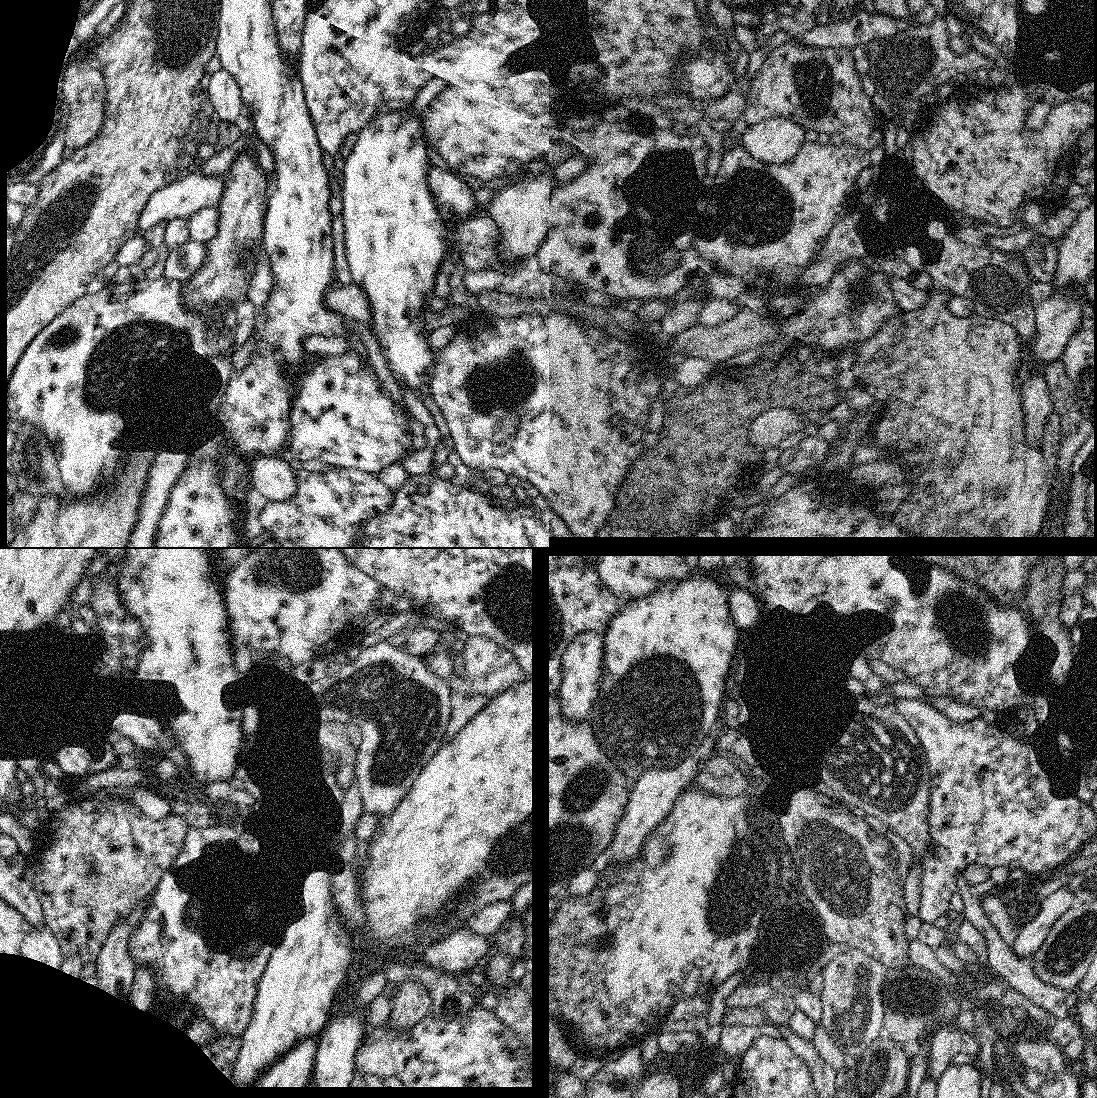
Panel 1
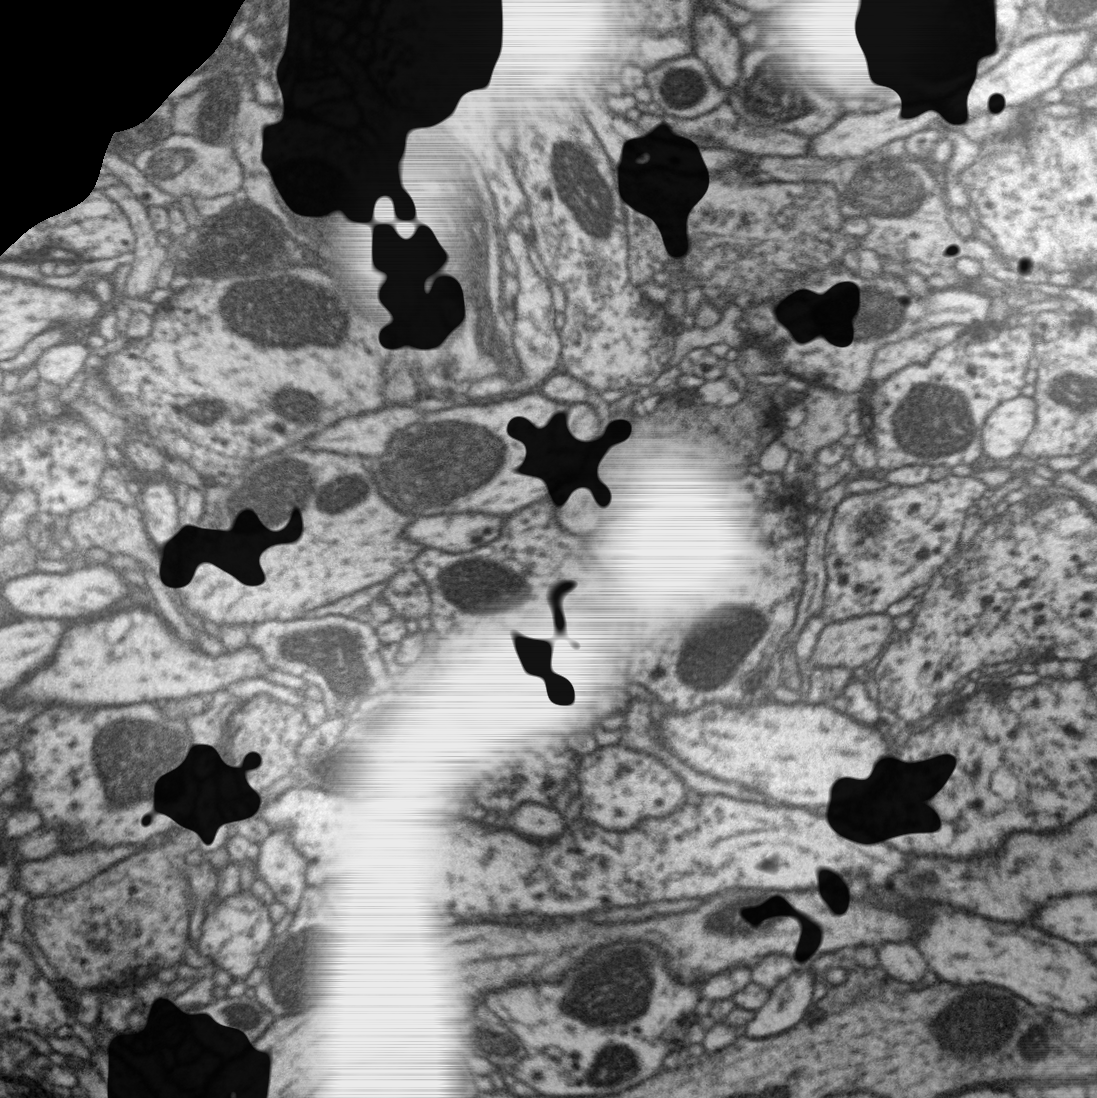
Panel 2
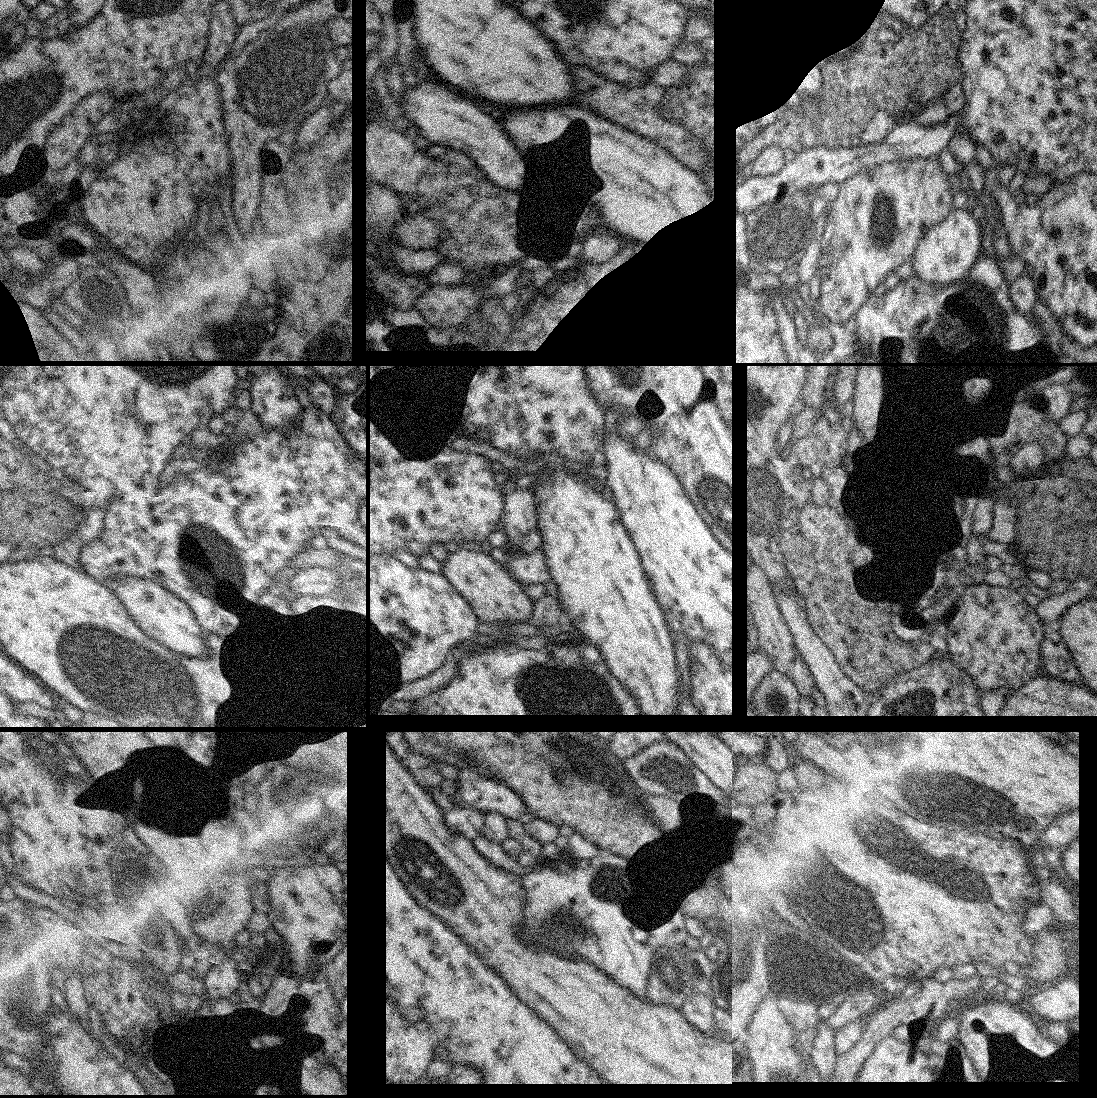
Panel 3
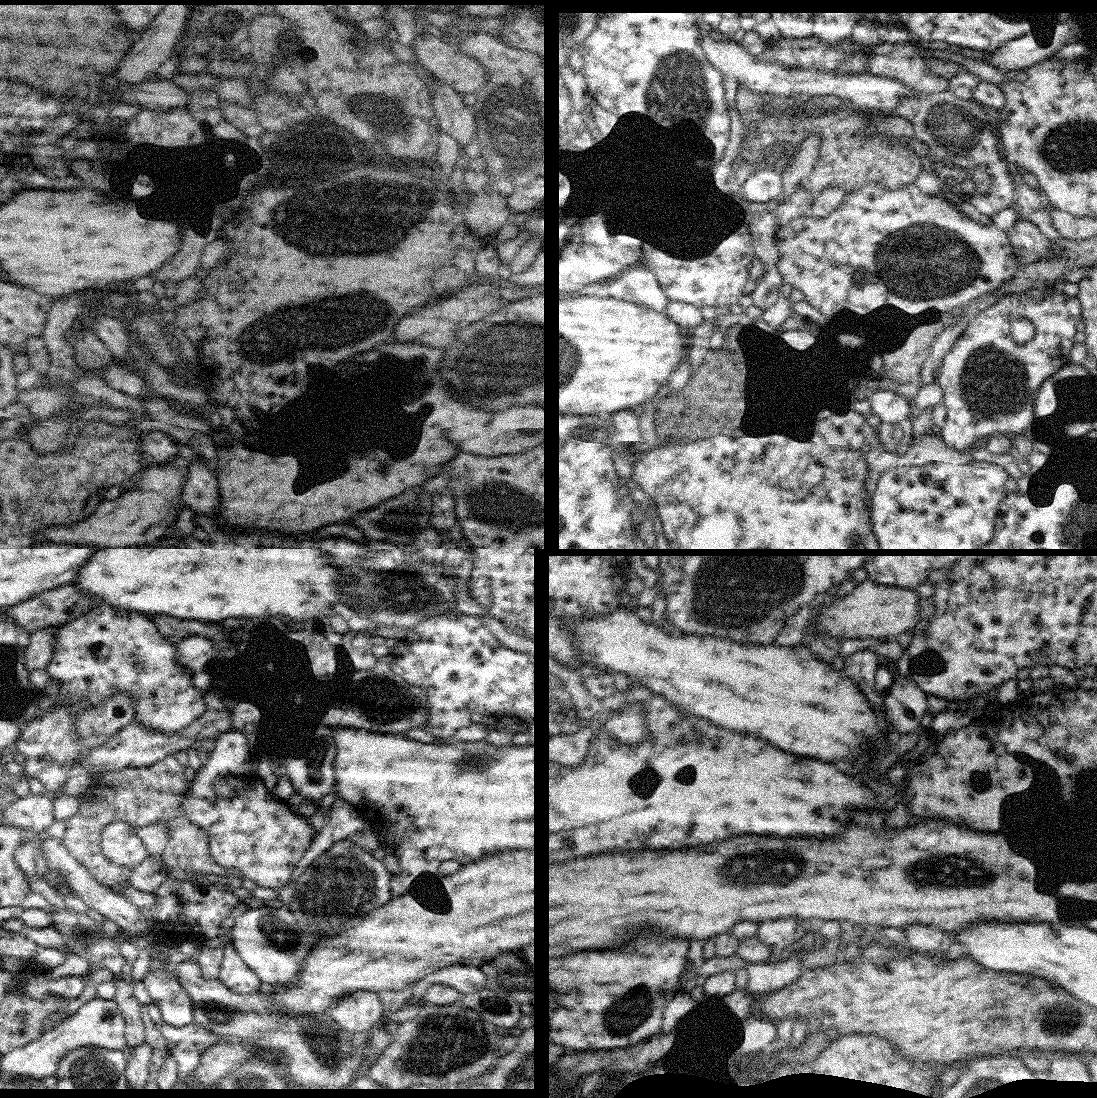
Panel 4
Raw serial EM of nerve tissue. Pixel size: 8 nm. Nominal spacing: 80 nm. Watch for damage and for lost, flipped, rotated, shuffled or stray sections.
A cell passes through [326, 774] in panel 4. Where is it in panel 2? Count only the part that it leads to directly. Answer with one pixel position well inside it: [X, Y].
[276, 862]

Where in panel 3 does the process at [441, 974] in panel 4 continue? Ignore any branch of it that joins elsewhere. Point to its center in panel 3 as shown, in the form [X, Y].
[698, 1008]

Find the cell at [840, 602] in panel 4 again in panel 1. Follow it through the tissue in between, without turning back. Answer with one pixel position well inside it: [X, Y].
[522, 213]

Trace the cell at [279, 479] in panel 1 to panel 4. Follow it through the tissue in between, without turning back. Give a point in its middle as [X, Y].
[569, 750]

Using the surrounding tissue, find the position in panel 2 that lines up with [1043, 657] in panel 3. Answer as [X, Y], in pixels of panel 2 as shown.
[576, 369]

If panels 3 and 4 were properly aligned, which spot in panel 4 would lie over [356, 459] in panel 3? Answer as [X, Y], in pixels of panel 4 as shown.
[523, 656]

